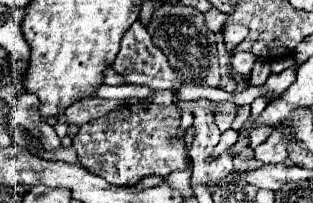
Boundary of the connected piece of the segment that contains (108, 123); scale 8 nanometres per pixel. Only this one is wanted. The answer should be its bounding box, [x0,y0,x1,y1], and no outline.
[73,103,191,187]

